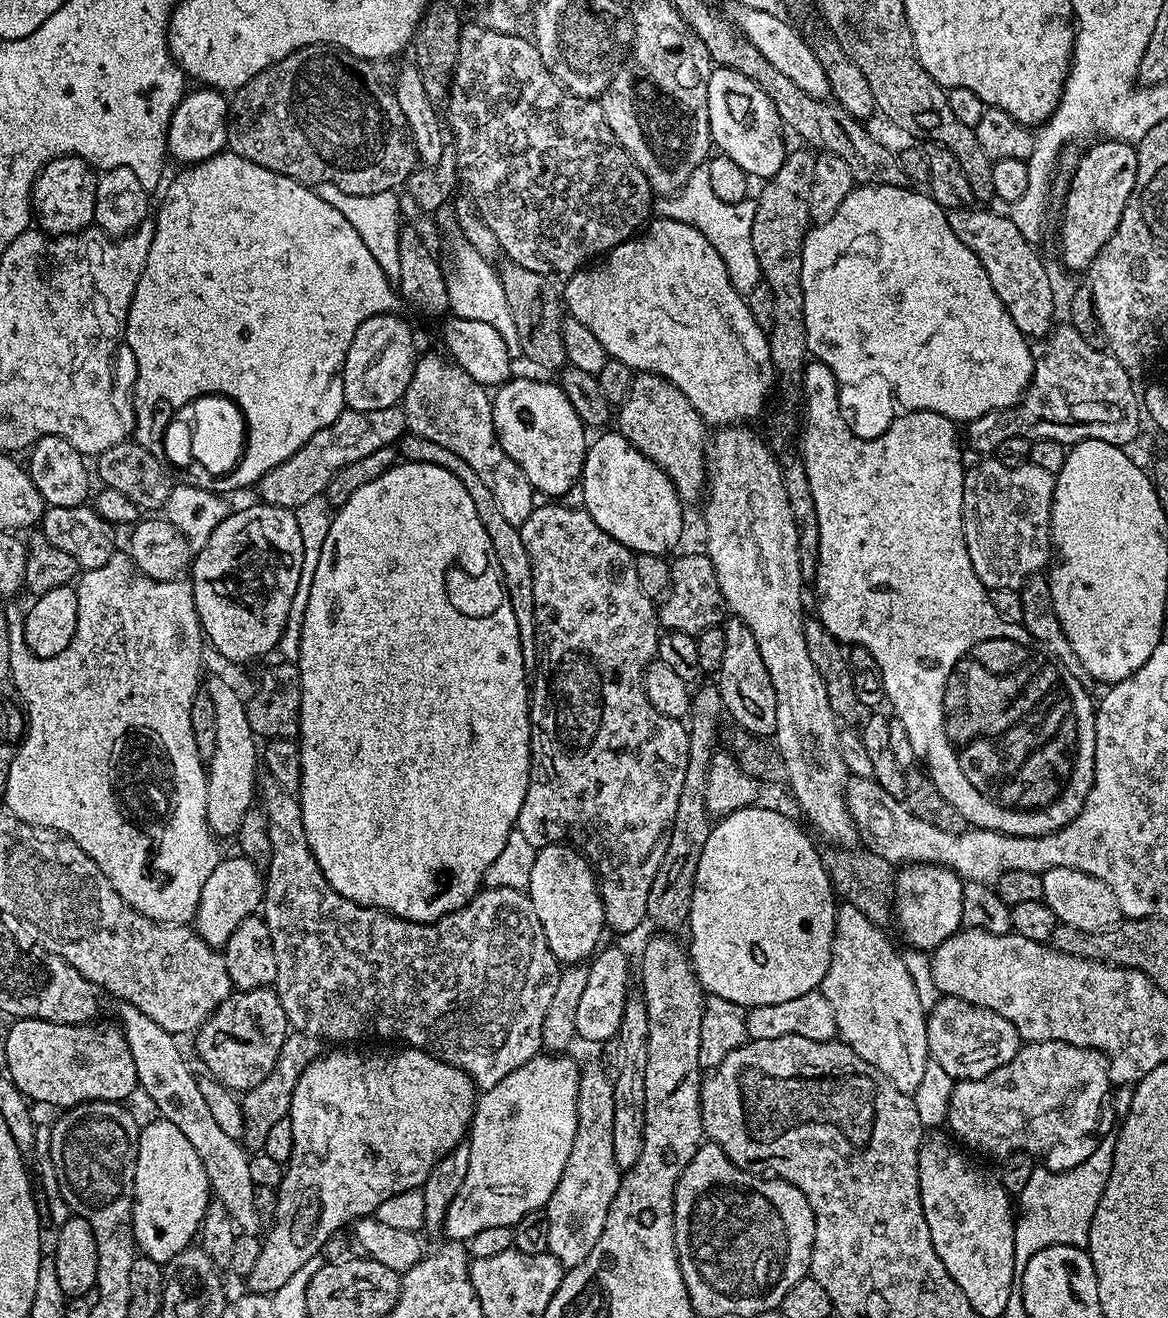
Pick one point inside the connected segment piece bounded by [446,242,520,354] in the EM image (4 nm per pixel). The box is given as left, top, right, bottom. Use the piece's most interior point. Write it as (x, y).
(475, 291)

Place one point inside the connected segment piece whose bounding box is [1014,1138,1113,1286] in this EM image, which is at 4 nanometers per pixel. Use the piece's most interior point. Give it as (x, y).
(1055, 1208)

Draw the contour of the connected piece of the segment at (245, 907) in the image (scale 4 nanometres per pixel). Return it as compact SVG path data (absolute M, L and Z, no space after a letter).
M239 854L225 855L218 862L218 866L214 866L210 878L206 878L206 886L202 886L198 910L194 917L197 934L212 948L223 949L230 934L238 930L241 922L261 911L265 883L265 873L250 857Z

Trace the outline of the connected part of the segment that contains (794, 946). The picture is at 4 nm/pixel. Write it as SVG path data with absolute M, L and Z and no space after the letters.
M760 807L743 808L723 817L706 838L706 850L702 850L702 862L698 862L698 874L694 878L694 894L690 902L690 914L686 925L686 932L692 935L692 944L687 945L688 954L698 982L705 993L708 996L730 998L730 1002L740 1004L746 1010L758 1006L774 1006L774 1002L790 1002L790 998L802 998L802 994L810 994L819 989L820 983L826 978L826 970L830 966L838 907L832 880L824 868L821 853L818 848L816 852L811 838L790 817L783 816L772 808Z

